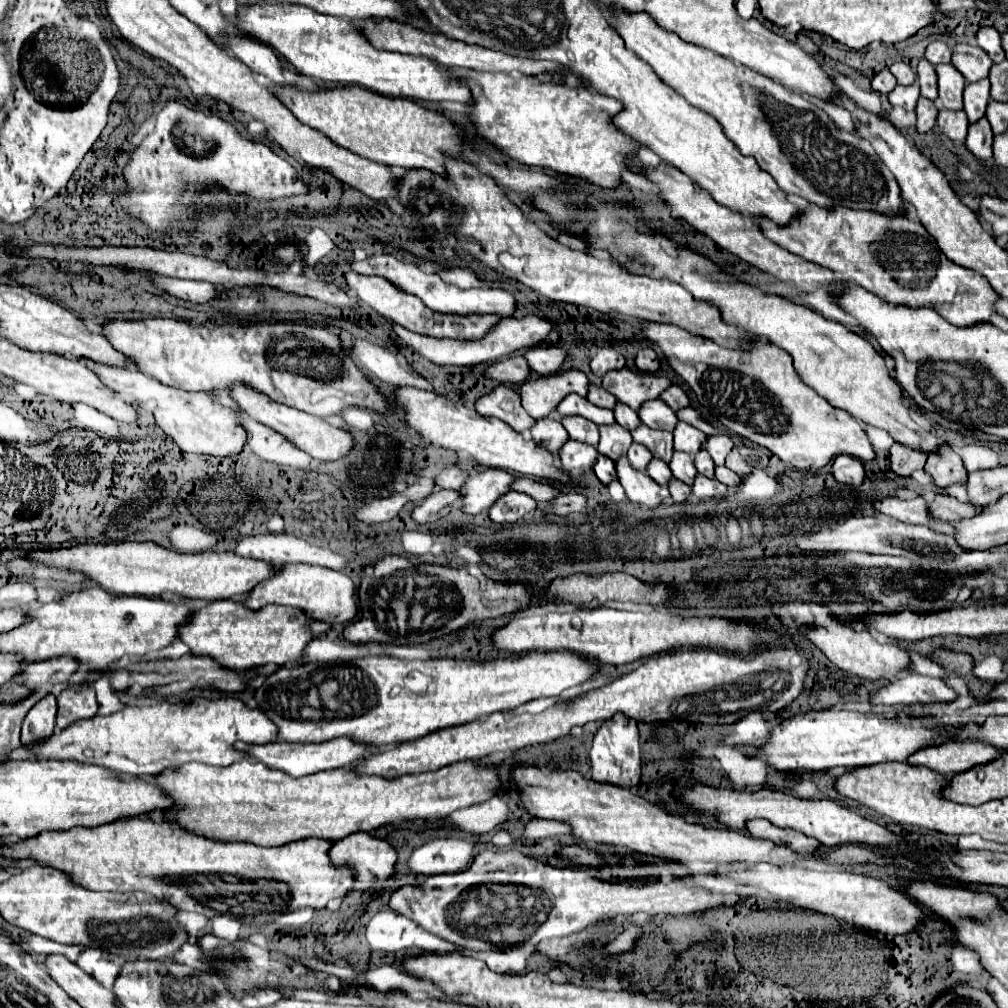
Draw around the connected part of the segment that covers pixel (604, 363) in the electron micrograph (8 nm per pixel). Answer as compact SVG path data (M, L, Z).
M606 349L598 355L594 355L594 359L590 363L594 375L598 375L598 377L604 377L604 373L610 369L622 369L624 365L626 365L626 359L616 349Z

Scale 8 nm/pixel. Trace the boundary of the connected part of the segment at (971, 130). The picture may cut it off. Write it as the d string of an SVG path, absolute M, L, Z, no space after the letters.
M982 117L980 121L976 121L968 127L968 137L964 141L964 147L976 159L986 161L986 159L992 157L992 151L990 151L992 149L992 139L994 139L994 135L992 135L992 129L988 125L988 119Z

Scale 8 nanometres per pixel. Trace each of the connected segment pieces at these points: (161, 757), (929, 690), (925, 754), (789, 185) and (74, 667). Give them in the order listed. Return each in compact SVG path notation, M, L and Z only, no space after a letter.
M222 697L222 699L196 699L190 703L154 703L154 705L126 705L124 709L112 715L96 715L92 721L78 721L70 725L70 729L62 729L48 737L48 741L36 743L30 747L38 759L68 759L80 761L88 765L100 765L124 775L134 777L156 777L166 769L178 769L188 761L200 761L216 767L228 767L246 757L244 751L236 751L234 743L244 741L248 745L266 745L270 741L278 741L276 725L272 725L270 717L262 709L250 709L236 697Z
M902 673L870 697L870 705L922 705L932 701L952 701L956 693L936 677Z
M948 741L948 745L934 745L916 751L908 757L908 763L924 765L936 769L936 773L954 777L956 773L964 773L976 765L986 765L1000 755L1000 749L984 741Z
M614 13L614 19L616 19L616 31L624 39L626 47L632 49L642 61L646 61L656 71L656 75L662 81L666 81L666 85L670 85L688 103L712 115L722 125L726 137L732 143L736 143L740 153L754 157L756 163L774 177L774 181L780 185L780 189L784 189L784 193L800 195L824 209L850 207L850 209L882 213L888 217L906 215L902 209L900 187L892 177L892 173L888 171L888 167L880 161L880 157L874 155L872 145L868 145L868 141L864 141L862 137L856 137L856 133L840 129L820 107L808 103L802 95L794 95L784 85L756 71L750 71L748 67L734 65L732 61L716 53L710 53L704 47L688 45L686 41L680 41L676 33L658 29L652 17L644 13L636 13L632 17Z
M68 655L52 657L46 661L40 661L36 665L32 665L32 663L24 665L24 673L14 683L36 685L36 689L40 689L42 697L48 693L58 697L62 693L62 689L68 687L70 675L74 671L78 671L78 667L80 667L80 663L74 657L68 657Z

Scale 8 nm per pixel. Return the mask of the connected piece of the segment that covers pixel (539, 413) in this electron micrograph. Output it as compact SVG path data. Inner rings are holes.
M578 369L528 379L520 387L522 405L534 419L548 417L558 407L558 403L570 393L578 393L582 397L586 397L588 393L588 377Z

